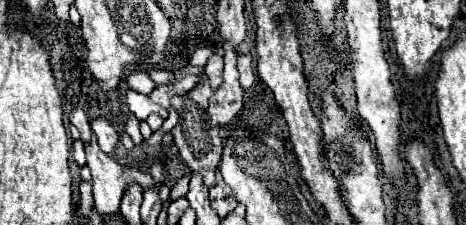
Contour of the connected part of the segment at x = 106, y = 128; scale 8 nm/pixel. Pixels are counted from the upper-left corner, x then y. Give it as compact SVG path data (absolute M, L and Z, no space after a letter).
M94 118L90 122L96 138L98 138L98 144L100 144L100 150L106 154L106 156L114 156L114 146L118 142L118 132L114 128L114 124L108 120L108 118Z

